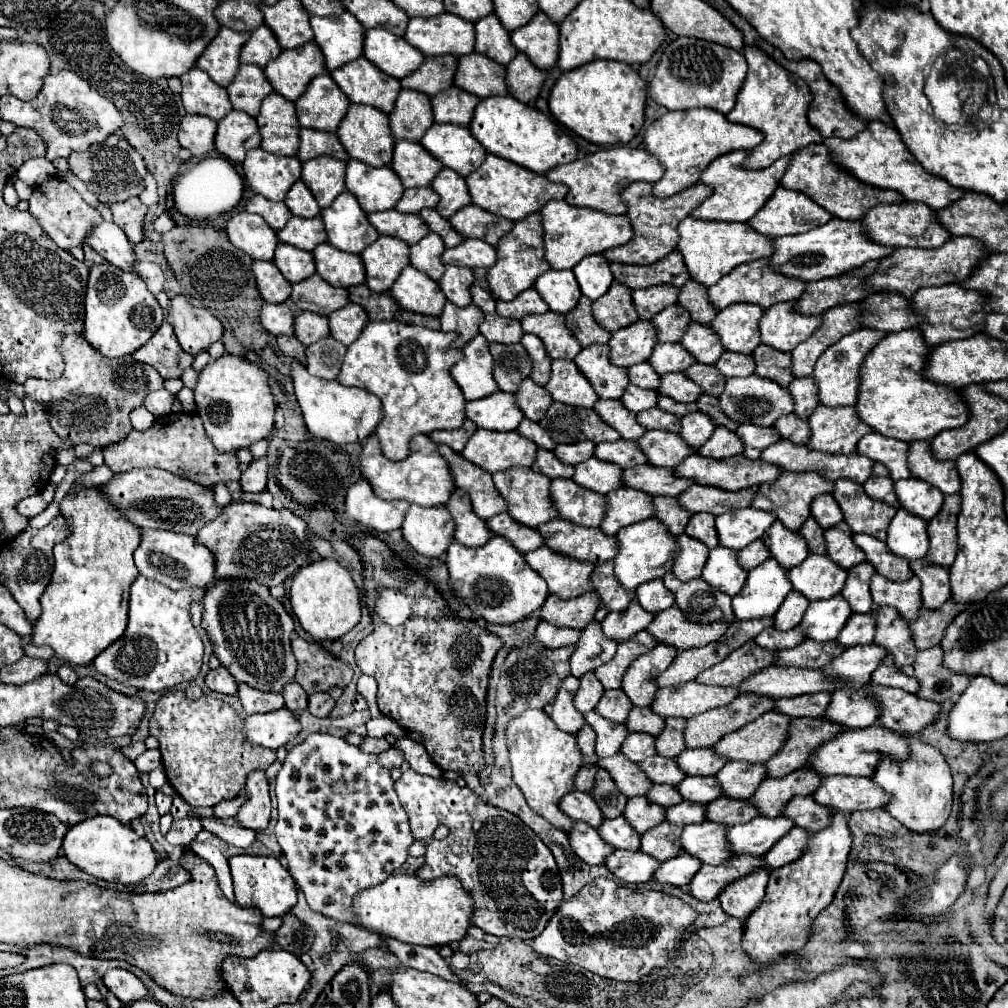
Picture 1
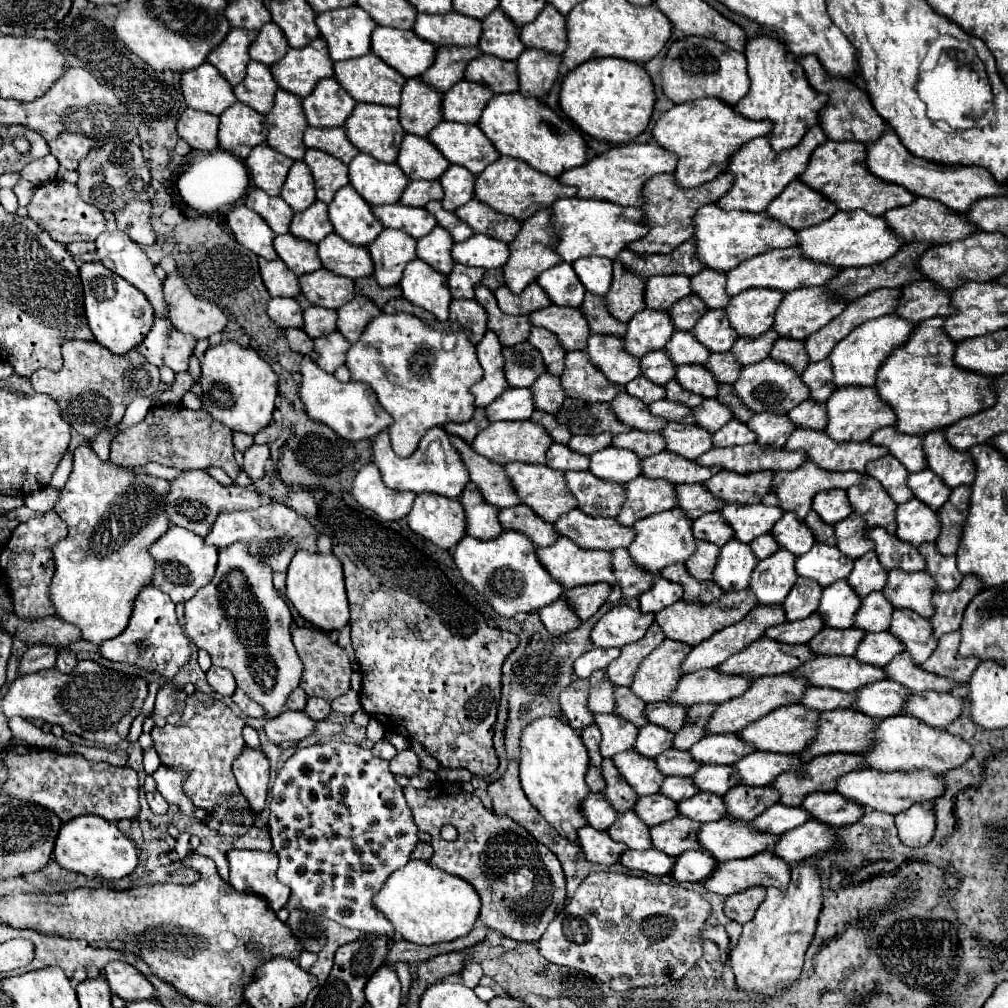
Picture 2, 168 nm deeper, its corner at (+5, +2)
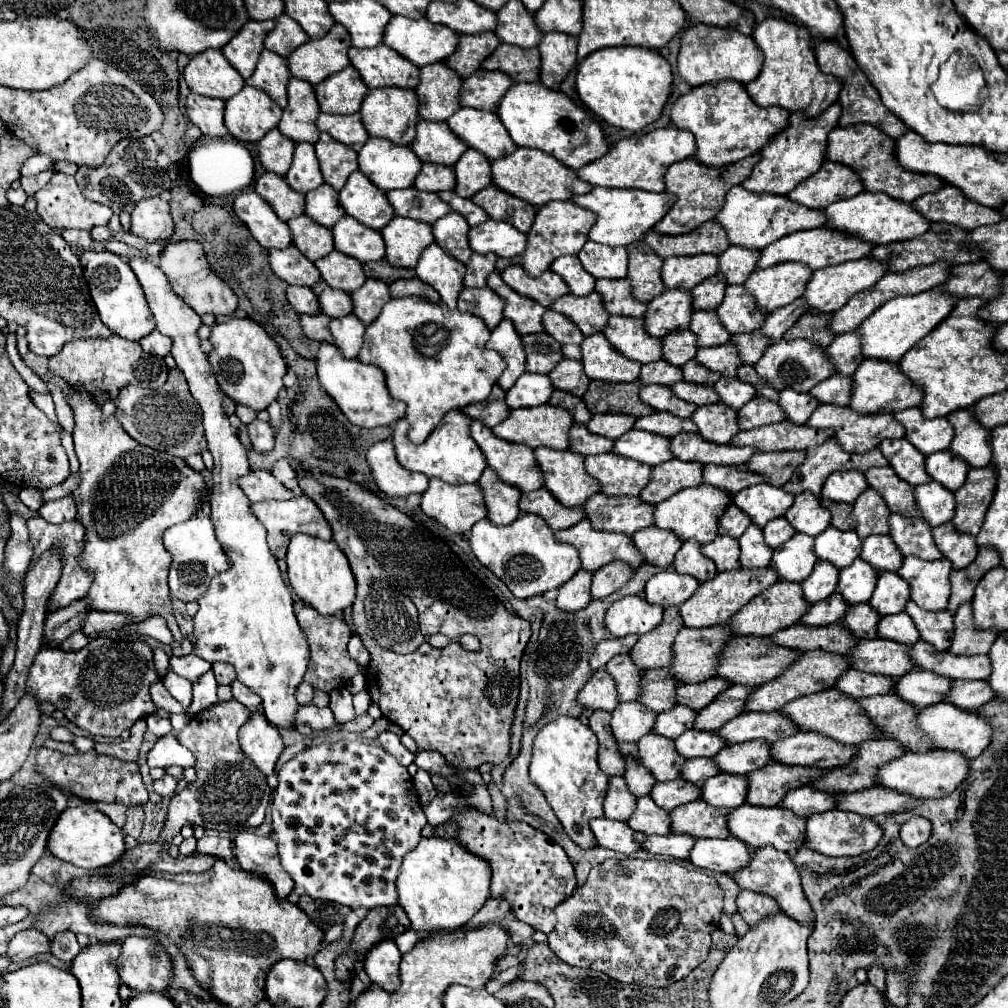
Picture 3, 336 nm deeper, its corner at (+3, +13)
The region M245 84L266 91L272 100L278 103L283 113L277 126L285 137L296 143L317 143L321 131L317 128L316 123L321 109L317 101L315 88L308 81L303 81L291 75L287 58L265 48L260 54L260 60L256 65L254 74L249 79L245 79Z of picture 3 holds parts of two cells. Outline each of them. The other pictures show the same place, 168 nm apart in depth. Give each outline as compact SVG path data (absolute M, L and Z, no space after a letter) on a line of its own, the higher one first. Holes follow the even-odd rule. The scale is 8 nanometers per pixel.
M265 48L260 54L254 74L249 79L245 79L245 84L266 91L284 110L288 106L287 88L292 76L287 58Z
M291 77L287 88L288 106L279 121L279 131L296 143L316 144L320 138L317 120L321 113L315 88L308 81Z

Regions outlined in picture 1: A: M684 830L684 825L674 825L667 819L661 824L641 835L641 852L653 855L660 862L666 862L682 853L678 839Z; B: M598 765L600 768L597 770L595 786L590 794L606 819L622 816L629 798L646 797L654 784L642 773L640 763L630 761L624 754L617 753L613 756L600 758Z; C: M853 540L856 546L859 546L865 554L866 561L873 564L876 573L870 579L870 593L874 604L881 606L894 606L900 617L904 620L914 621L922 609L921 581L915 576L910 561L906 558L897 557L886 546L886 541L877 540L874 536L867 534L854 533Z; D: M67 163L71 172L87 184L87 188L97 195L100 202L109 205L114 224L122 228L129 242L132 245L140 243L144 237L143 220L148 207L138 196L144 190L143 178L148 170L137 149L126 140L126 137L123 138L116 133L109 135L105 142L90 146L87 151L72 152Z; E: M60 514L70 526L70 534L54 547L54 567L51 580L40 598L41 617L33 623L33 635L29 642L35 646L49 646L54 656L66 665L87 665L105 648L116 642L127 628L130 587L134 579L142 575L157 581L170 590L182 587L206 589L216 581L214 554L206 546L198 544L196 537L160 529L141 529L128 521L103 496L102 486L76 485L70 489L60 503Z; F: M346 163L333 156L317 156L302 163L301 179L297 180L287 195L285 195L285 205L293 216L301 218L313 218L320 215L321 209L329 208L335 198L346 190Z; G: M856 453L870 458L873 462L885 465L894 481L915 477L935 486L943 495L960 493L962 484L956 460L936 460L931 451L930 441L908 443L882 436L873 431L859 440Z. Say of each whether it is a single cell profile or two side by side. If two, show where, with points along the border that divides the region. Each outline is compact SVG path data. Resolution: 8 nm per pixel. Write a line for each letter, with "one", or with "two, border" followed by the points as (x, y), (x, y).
A: one
B: two, border (600, 768), (605, 769), (616, 787), (629, 797)
C: two, border (876, 573), (890, 580), (903, 580), (913, 575)
D: two, border (137, 197), (131, 196), (123, 201), (109, 205)
E: two, border (142, 529), (138, 546), (133, 552), (133, 561), (140, 574)
F: two, border (302, 179), (312, 194), (321, 208)
G: two, border (910, 443), (906, 452), (906, 460), (909, 473), (912, 476)

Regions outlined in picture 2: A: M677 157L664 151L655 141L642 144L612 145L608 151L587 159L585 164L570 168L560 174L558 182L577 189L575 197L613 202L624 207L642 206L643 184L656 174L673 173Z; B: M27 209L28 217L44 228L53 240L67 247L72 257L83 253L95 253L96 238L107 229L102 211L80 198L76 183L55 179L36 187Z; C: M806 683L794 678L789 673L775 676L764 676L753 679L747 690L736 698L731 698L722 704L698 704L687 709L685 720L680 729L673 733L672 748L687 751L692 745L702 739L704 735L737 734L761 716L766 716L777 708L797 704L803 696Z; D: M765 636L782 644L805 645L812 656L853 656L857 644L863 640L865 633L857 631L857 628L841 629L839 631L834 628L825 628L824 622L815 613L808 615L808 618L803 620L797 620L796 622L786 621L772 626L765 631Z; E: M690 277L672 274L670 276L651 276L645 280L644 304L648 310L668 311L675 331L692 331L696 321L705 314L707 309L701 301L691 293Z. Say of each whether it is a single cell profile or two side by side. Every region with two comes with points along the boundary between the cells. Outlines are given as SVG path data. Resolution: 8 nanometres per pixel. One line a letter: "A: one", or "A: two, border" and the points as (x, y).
A: one
B: two, border (94, 241), (73, 241), (66, 246)
C: two, border (716, 705), (704, 722), (703, 732), (705, 734)
D: two, border (823, 627), (807, 640), (805, 644)
E: two, border (691, 293), (675, 301), (668, 310)

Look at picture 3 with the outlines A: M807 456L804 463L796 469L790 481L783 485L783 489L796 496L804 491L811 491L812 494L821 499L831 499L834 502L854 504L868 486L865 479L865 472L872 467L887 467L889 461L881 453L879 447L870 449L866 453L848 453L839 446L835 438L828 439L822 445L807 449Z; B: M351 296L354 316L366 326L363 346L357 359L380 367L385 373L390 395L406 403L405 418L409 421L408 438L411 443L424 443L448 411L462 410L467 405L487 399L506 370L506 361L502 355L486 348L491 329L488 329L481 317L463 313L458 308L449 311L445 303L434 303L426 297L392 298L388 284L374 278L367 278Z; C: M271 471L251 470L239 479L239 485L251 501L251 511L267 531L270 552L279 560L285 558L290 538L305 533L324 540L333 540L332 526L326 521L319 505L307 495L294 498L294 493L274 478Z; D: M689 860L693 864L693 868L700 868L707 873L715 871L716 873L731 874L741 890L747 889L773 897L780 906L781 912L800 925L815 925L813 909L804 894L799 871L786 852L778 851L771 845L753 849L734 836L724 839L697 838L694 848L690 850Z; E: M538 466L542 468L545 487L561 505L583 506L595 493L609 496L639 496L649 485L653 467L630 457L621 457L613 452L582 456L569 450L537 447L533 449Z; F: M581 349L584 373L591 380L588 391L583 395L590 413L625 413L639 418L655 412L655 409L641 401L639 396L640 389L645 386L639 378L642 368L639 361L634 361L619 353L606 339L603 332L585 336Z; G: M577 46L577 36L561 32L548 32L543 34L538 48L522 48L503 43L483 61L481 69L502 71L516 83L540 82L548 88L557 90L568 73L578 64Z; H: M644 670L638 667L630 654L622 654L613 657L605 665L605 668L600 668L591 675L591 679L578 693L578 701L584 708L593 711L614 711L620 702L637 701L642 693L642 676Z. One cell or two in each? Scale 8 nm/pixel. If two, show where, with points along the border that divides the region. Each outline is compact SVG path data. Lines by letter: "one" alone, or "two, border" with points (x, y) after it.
A: two, border (864, 472), (856, 468), (835, 470), (823, 482), (820, 496)
B: two, border (392, 298), (379, 313), (366, 327)
C: two, border (293, 498), (285, 500), (266, 499), (251, 503)
D: two, border (755, 849), (747, 865), (731, 874)
E: two, border (585, 456), (585, 470), (596, 479), (601, 491)
F: two, border (638, 378), (628, 382), (601, 379), (591, 380)
G: two, border (537, 48), (540, 55), (539, 81)
H: two, border (605, 668), (615, 682), (617, 697), (620, 701)

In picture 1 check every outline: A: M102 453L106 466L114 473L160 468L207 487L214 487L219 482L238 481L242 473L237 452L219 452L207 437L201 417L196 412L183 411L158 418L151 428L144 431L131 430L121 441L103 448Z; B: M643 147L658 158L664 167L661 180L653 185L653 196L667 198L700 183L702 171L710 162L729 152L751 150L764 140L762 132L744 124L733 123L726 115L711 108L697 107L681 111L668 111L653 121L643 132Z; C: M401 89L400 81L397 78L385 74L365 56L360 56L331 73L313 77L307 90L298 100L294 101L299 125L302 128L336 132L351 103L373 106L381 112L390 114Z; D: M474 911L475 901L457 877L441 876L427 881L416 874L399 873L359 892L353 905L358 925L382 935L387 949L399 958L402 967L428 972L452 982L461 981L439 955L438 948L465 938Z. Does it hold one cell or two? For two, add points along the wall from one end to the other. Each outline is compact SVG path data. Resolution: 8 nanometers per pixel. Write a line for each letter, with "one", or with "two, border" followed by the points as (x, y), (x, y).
A: one
B: one
C: two, border (330, 73), (332, 80), (351, 102)
D: two, border (382, 935), (384, 934), (406, 943), (429, 945), (437, 948)

